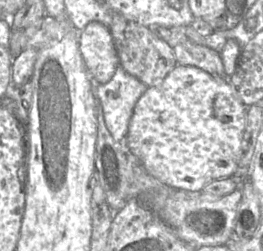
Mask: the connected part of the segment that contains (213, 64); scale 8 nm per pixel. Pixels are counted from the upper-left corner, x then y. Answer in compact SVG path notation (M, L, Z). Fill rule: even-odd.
M190 40L181 41L173 51L179 65L197 67L210 74L219 83L229 82L219 52Z

